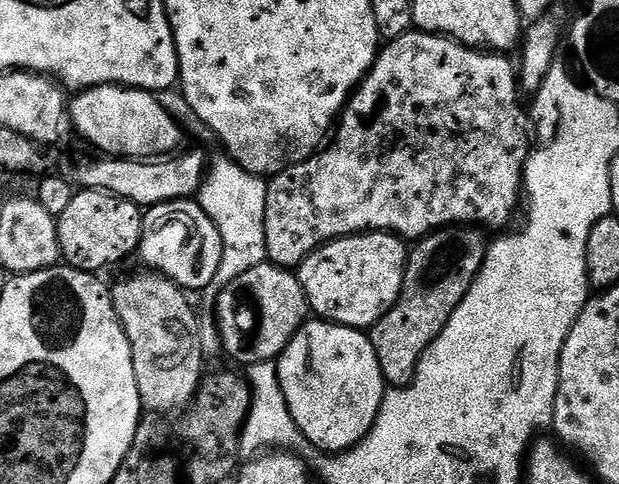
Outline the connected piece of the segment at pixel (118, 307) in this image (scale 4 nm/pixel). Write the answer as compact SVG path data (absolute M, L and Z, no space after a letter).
M141 270L135 276L126 276L118 285L113 285L110 288L110 297L114 303L114 309L118 315L118 320L122 323L122 329L124 334L128 338L128 346L132 346L132 366L136 370L136 386L140 390L140 398L142 399L142 407L147 413L153 414L158 418L169 417L169 412L174 412L173 414L181 413L187 406L189 406L190 401L194 399L194 396L198 392L198 386L202 382L202 377L204 375L204 369L202 369L202 364L204 364L204 357L200 348L200 341L197 337L198 328L198 317L196 315L196 308L190 305L190 300L185 296L183 289L171 282L167 276L163 276L161 272L155 272L153 270Z

